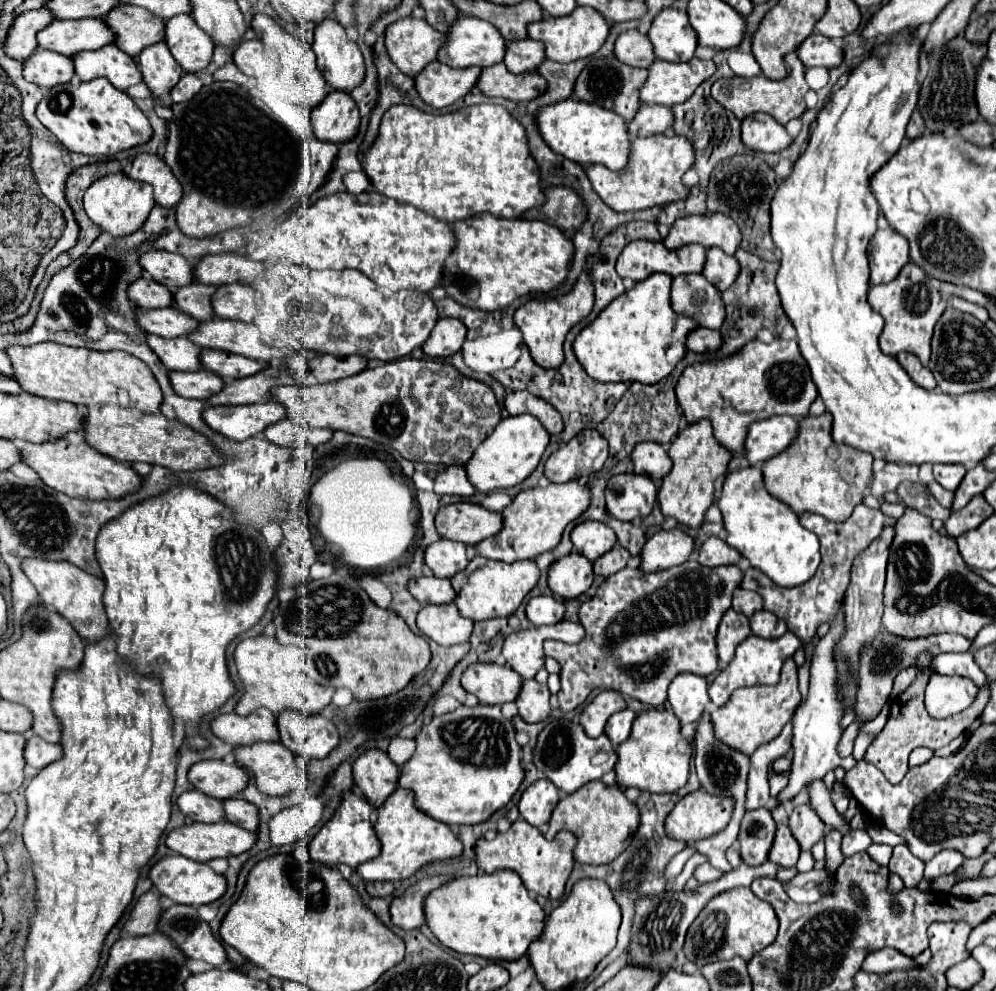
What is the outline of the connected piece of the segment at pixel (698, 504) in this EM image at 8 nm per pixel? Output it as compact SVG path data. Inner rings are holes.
M708 419L688 425L688 429L674 439L668 449L668 455L674 465L672 471L664 477L658 491L660 511L664 517L676 519L680 525L698 529L704 523L708 507L714 503L714 481L726 475L726 467L732 455L728 455L728 451L714 439L712 425Z

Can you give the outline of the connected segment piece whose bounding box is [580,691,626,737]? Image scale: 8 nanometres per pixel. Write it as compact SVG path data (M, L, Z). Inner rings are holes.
M602 691L582 711L580 725L588 737L600 737L604 733L606 721L622 709L626 709L626 701L618 691Z

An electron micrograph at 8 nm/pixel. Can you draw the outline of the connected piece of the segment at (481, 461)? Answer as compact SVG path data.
M532 415L506 417L474 451L472 459L466 463L466 473L470 483L480 493L492 493L496 489L508 489L522 483L540 463L550 435L546 427Z

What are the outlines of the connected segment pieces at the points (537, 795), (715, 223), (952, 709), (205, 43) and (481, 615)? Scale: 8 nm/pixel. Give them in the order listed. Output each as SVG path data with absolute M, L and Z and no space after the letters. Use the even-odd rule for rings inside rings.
M540 779L522 793L518 809L520 809L520 815L530 825L540 827L550 821L550 815L558 801L560 801L560 791L548 779Z
M706 213L706 215L690 215L678 219L672 225L670 235L662 243L672 251L684 245L698 243L704 249L720 247L724 253L734 255L740 241L742 235L734 219L728 219L726 215L720 213Z
M932 675L926 687L926 709L932 717L944 719L968 709L976 695L978 687L968 677Z
M176 15L166 23L166 45L184 73L200 73L208 67L214 41L190 15Z
M476 557L468 563L464 571L456 573L450 581L452 581L452 587L458 587L454 603L458 605L460 615L472 621L482 621L482 619L512 615L522 603L522 599L536 587L538 579L540 579L540 569L536 569L534 561L504 563L504 561Z

